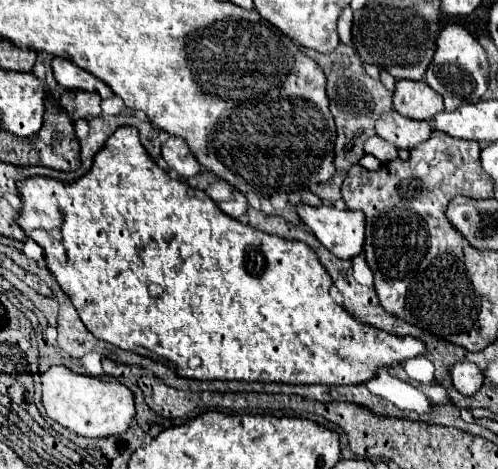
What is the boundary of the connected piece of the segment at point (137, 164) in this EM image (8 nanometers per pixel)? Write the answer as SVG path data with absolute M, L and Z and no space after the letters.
M132 126L118 128L112 138L108 138L102 152L96 154L92 170L82 176L80 180L72 184L58 182L54 178L26 178L18 184L20 196L24 202L24 210L20 212L18 224L30 236L36 240L46 254L46 264L54 278L58 280L60 288L68 294L74 308L80 314L80 320L84 326L100 340L114 344L120 350L130 350L134 354L168 362L174 372L182 378L194 378L194 380L246 380L246 382L284 382L284 384L366 384L376 376L378 368L402 364L408 358L416 358L426 354L426 344L414 336L394 336L388 332L382 332L378 328L372 328L370 324L362 324L354 320L340 304L334 302L330 296L332 278L320 264L316 252L300 240L284 240L272 234L264 234L260 230L254 230L248 224L242 224L236 218L230 218L228 214L220 212L216 202L202 190L190 188L180 178L172 178L168 172L158 168L158 164L148 156L148 152L142 148L138 140L138 132Z

